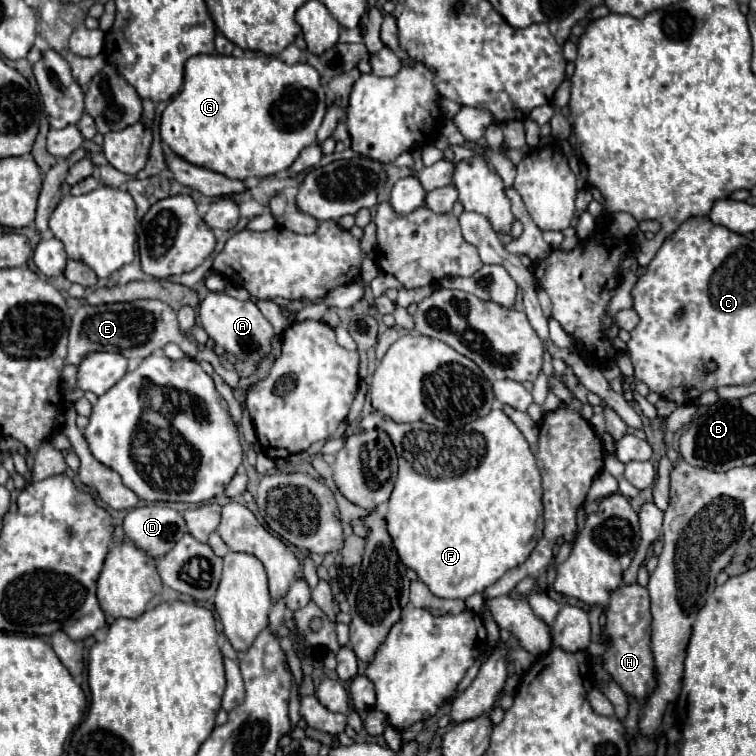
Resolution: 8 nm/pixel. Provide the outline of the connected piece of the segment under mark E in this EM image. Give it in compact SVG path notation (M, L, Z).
M135 300L135 302L101 304L101 306L83 304L73 314L73 322L69 328L67 362L77 366L87 354L93 354L93 352L117 352L117 354L123 354L125 358L143 360L155 350L161 350L169 342L175 342L177 346L181 346L181 350L189 358L199 360L197 346L179 332L177 312L161 300Z

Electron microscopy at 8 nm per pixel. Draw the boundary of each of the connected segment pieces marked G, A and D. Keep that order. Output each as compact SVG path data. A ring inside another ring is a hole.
M248 51L246 54L235 57L233 55L214 55L214 54L201 54L201 56L193 56L187 60L185 64L185 82L183 82L183 90L169 102L169 106L163 112L163 120L161 120L161 138L163 142L175 152L179 154L183 160L213 170L213 172L221 172L229 178L237 178L237 180L247 180L247 178L265 178L269 174L277 174L287 170L293 160L299 156L299 152L303 148L307 148L309 144L315 142L315 134L321 126L321 120L327 112L325 106L325 90L319 82L319 72L309 66L309 64L285 64L283 60L279 60L277 56L268 56L262 52Z
M211 292L201 304L199 304L199 320L209 338L225 348L227 354L233 356L233 366L239 378L247 378L257 372L259 362L269 356L271 352L271 338L273 338L273 326L263 318L261 310L255 306L255 302L239 302L227 294Z
M169 506L131 508L123 520L125 536L159 560L187 532L183 516Z

